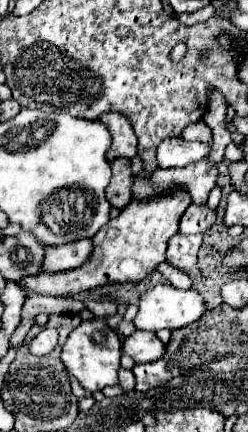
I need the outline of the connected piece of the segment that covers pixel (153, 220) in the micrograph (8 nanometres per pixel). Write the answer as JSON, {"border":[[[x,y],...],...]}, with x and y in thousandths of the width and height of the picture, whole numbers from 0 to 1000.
{"border":[[[714,440],[706,449],[657,458],[609,458],[593,468],[528,468],[488,486],[488,495],[440,509],[383,546],[375,546],[375,588],[343,616],[198,634],[165,630],[117,644],[85,644],[77,662],[133,671],[141,681],[190,685],[302,685],[327,676],[359,676],[375,667],[456,657],[456,653],[569,653],[601,639],[633,611],[665,602],[665,574],[698,542],[722,532],[722,505],[762,477],[762,449],[746,440]]]}

